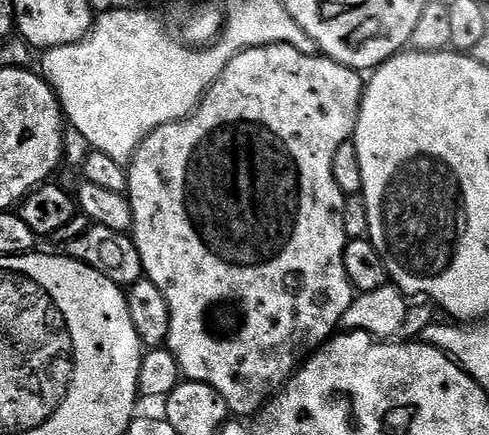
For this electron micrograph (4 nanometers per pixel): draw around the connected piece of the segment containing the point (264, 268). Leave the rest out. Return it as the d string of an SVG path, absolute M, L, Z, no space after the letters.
M285 43L251 47L238 52L227 63L226 69L212 82L207 94L188 116L152 131L127 164L126 194L132 210L130 234L142 259L145 278L154 281L154 285L162 289L162 297L170 309L166 349L176 359L181 376L194 383L210 385L210 389L217 391L222 401L226 401L233 416L255 416L292 378L297 368L337 334L344 322L346 309L350 309L354 288L346 277L344 247L349 239L342 229L342 209L346 196L334 181L334 153L338 153L338 145L349 142L356 134L365 86L361 72L319 54L298 53L298 49Z

